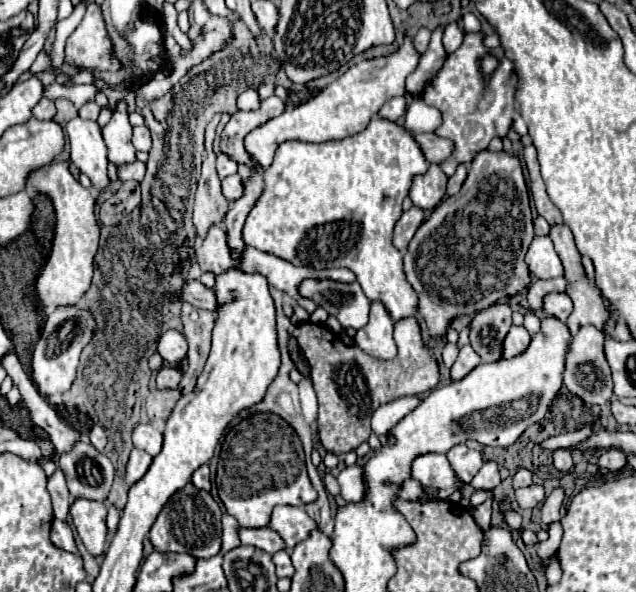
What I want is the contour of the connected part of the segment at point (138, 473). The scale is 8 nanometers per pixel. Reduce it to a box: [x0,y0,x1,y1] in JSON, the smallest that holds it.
[126,449,152,485]

